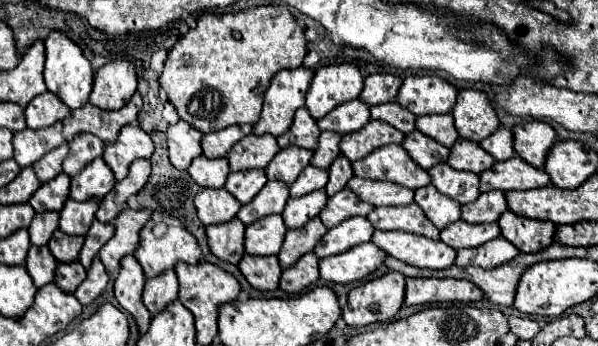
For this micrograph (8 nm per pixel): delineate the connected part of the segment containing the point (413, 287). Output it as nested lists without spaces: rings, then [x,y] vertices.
[[[407,278],[405,282],[405,306],[433,302],[477,302],[483,298],[483,292],[467,280]]]

